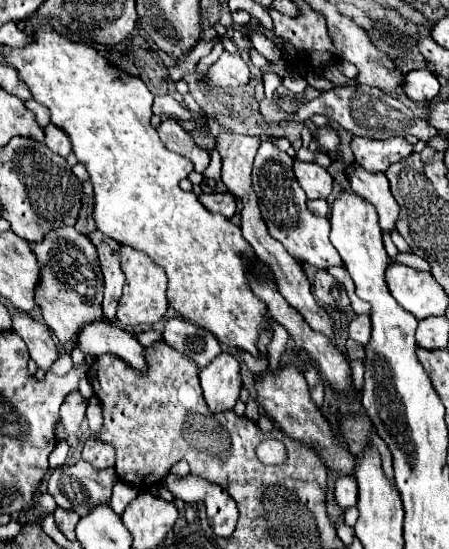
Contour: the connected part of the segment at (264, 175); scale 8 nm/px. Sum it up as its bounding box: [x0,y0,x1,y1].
[253,141,341,269]

